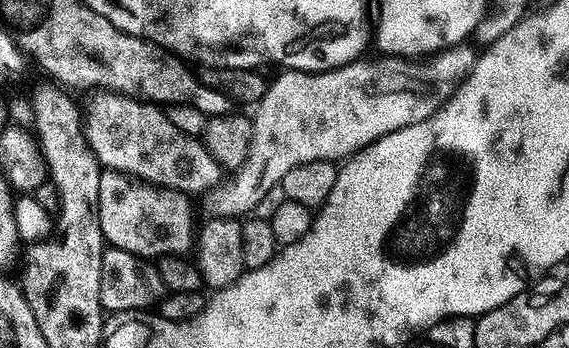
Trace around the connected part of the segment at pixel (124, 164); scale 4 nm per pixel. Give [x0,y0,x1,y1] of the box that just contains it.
[83,91,221,195]

